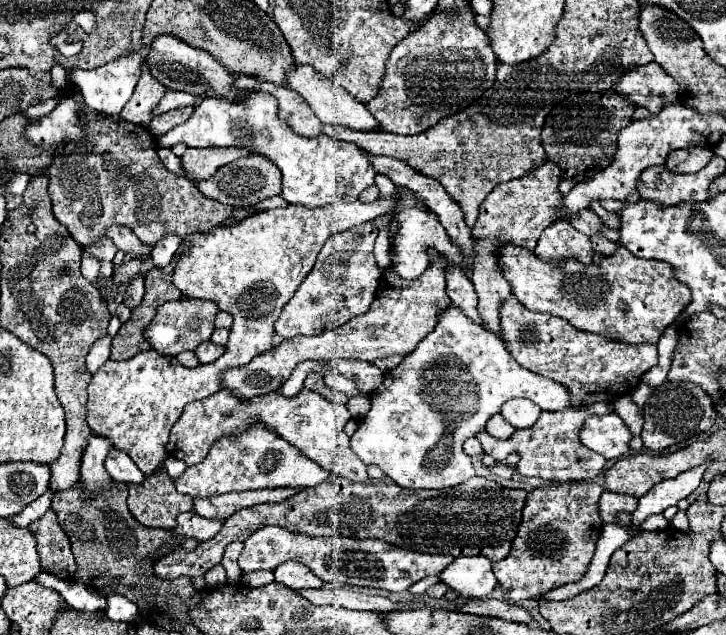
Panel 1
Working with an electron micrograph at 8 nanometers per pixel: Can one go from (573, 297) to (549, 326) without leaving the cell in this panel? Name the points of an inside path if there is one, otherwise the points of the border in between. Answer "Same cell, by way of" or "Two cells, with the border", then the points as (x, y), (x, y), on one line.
Two cells, with the border (513, 296), (530, 311), (549, 313), (554, 317), (560, 317), (560, 319), (568, 321), (572, 327), (580, 331), (595, 333), (610, 339)

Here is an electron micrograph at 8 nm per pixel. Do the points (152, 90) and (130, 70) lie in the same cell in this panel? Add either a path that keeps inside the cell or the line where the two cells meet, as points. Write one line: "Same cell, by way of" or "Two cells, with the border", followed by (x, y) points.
Two cells, with the border (119, 116), (124, 105), (132, 98), (134, 89), (140, 80), (141, 62), (143, 59)

